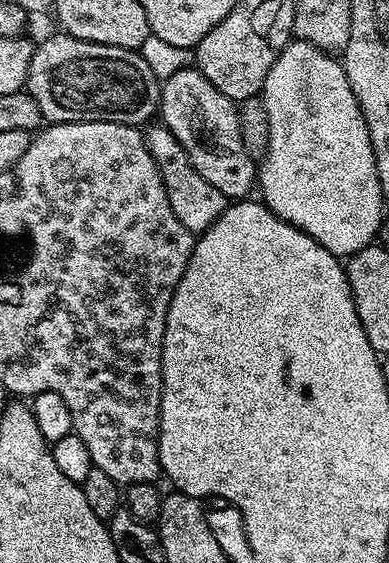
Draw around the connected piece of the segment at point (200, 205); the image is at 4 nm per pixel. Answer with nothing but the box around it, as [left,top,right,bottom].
[146,124,230,236]

